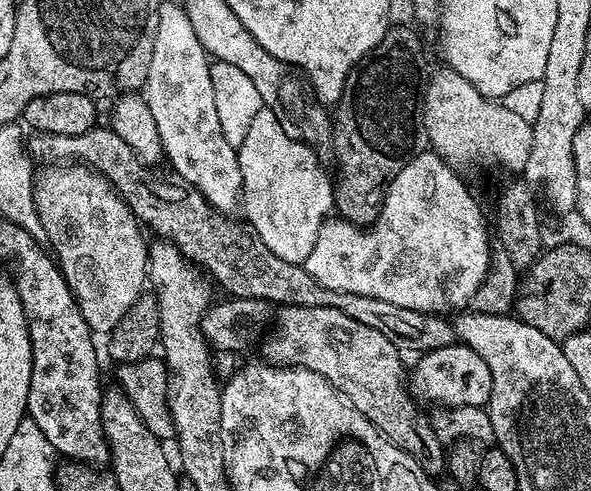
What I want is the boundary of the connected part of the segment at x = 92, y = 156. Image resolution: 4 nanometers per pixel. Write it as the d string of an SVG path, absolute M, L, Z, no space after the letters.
M95 125L91 131L85 131L79 135L44 135L41 133L31 134L28 139L28 151L39 164L42 165L85 165L94 168L118 191L118 196L130 206L130 211L139 221L139 224L151 227L155 236L163 237L180 248L187 259L197 263L213 277L213 280L223 287L227 296L235 299L264 299L271 305L285 305L288 307L331 307L340 309L352 317L352 321L360 321L362 325L372 325L372 329L380 329L392 345L398 347L399 352L418 351L425 353L435 351L441 347L455 346L456 336L453 322L449 318L438 313L417 311L416 309L400 309L400 305L392 305L392 301L380 301L380 297L364 297L360 293L348 293L336 289L326 289L306 272L305 266L289 263L281 260L272 253L268 246L264 245L260 234L253 225L247 221L233 223L233 218L227 217L223 212L216 210L209 201L188 181L184 181L179 175L171 174L170 179L157 175L157 170L151 169L142 163L132 153L128 141L124 141L109 126Z

